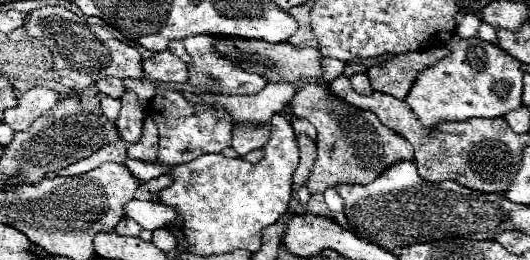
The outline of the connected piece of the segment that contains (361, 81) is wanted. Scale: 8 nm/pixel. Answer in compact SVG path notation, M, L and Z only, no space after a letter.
M357 73L350 78L351 86L358 94L363 96L369 96L373 90L371 90L371 82L369 82L369 76L367 73Z

